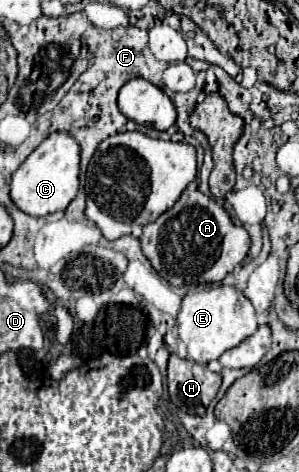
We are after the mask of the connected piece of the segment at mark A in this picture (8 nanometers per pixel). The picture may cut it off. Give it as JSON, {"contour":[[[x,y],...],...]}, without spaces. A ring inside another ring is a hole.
{"contour":[[[188,188],[172,210],[166,210],[158,220],[144,226],[140,242],[152,268],[172,286],[216,284],[246,258],[250,248],[248,232],[236,226],[212,196]]]}

